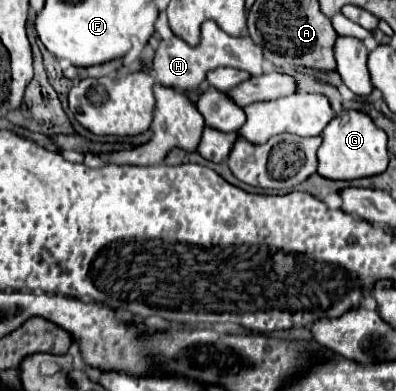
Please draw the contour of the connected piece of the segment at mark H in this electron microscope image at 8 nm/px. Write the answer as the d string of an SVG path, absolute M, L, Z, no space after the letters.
M207 21L201 27L201 43L197 47L185 45L185 41L181 41L179 37L173 37L171 41L161 41L157 51L155 51L155 59L153 59L153 67L157 71L157 81L161 85L167 87L175 87L175 89L201 89L201 85L205 85L205 73L209 69L215 67L235 67L241 71L247 71L251 77L257 77L263 73L263 53L261 47L251 43L251 37L229 37L227 33L223 33L213 21Z

